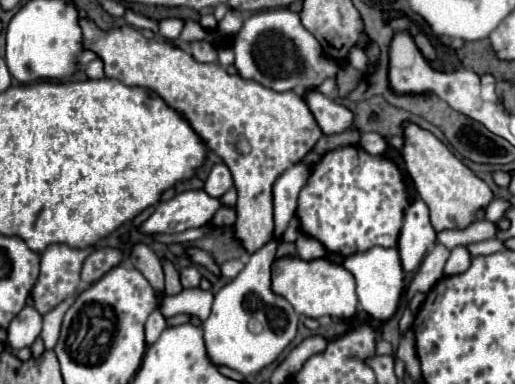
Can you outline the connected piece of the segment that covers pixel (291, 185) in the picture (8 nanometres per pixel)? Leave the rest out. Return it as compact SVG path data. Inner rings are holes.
M308 153L300 163L286 169L272 185L272 197L274 197L274 239L282 239L282 233L286 231L290 219L296 211L296 199L300 193L300 187L304 187L304 175L308 175L308 163L312 159L320 159L316 153Z

